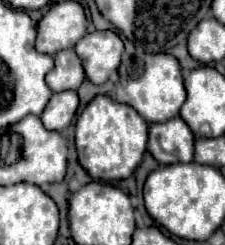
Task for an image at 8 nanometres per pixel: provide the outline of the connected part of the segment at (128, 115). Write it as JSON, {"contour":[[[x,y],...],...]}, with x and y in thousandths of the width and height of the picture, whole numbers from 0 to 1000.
{"contour":[[[427,392],[338,490],[338,620],[356,678],[436,735],[551,735],[596,710],[658,580],[658,506],[578,433],[507,416],[480,392]]]}

